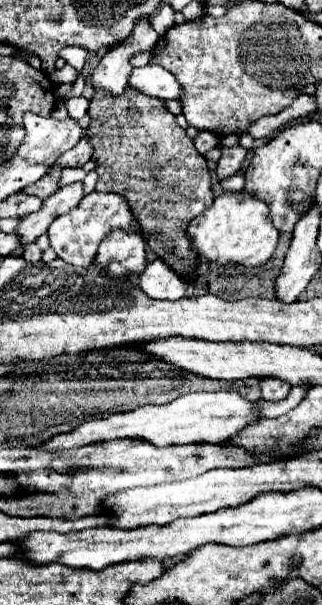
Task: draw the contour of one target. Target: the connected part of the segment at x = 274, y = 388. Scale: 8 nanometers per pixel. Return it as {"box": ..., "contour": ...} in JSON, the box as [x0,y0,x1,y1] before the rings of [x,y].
{"box":[260,377,290,401],"contour":[[[264,377],[264,379],[260,379],[260,389],[262,389],[264,401],[280,401],[288,395],[290,385],[276,377]]]}

